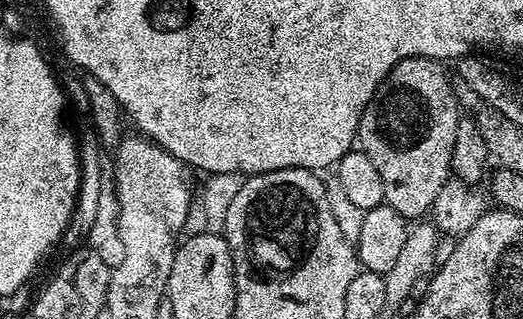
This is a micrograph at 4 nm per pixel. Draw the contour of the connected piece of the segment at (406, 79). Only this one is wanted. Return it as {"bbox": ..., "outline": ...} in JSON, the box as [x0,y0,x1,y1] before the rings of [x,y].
{"bbox":[358,59,462,221],"outline":[[[404,59],[384,78],[378,98],[372,99],[360,118],[358,147],[374,161],[378,174],[382,176],[384,203],[398,209],[409,221],[419,220],[433,210],[438,193],[453,174],[452,154],[458,121],[462,111],[457,106],[453,91],[453,80],[443,71],[435,59]]]}

